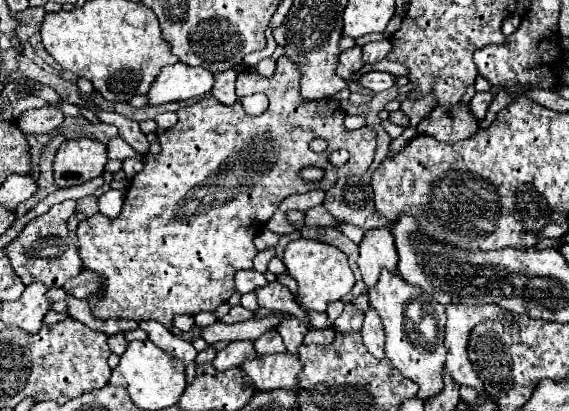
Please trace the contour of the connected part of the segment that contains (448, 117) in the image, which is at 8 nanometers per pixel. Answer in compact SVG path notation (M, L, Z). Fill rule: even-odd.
M468 103L440 105L416 127L418 133L430 135L444 143L468 139L478 129L480 129L480 121L470 113Z

